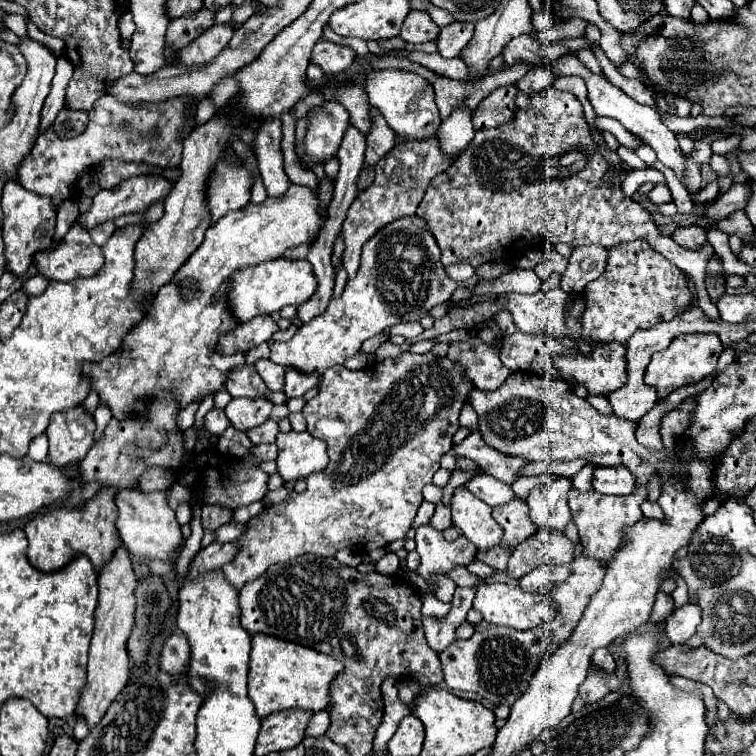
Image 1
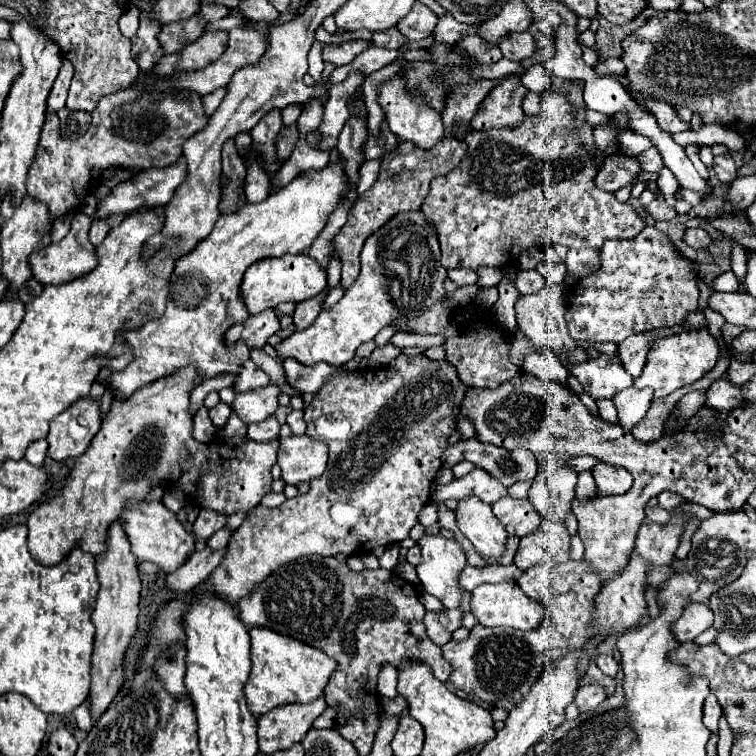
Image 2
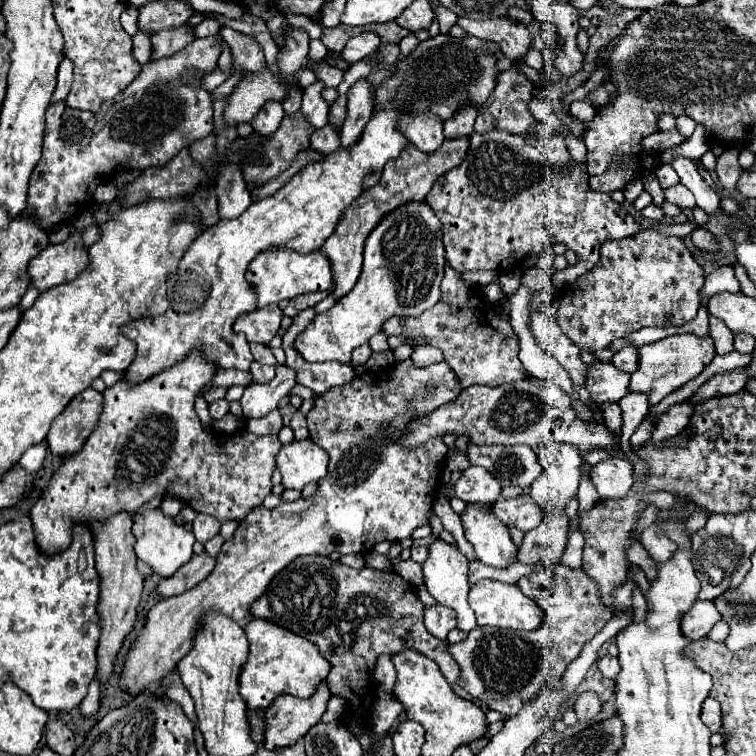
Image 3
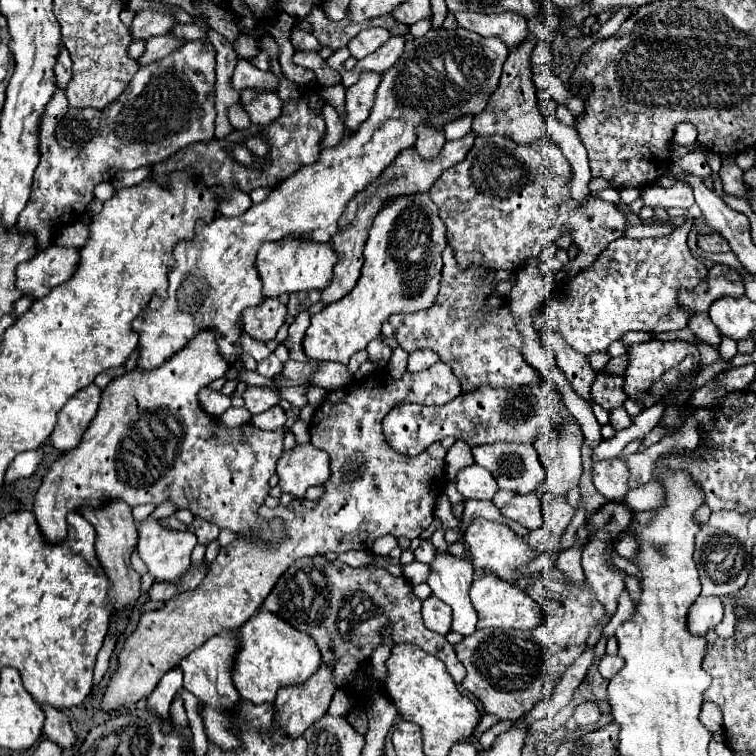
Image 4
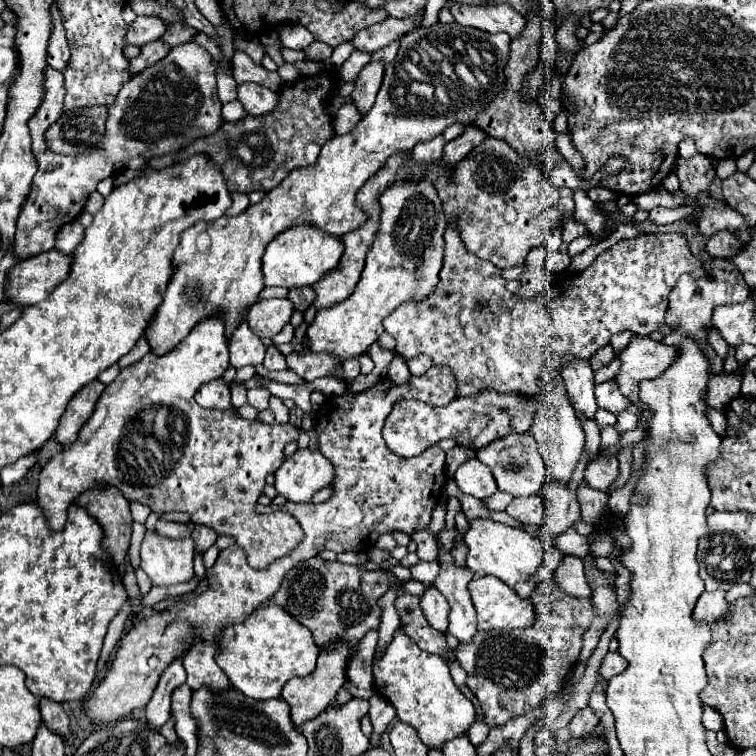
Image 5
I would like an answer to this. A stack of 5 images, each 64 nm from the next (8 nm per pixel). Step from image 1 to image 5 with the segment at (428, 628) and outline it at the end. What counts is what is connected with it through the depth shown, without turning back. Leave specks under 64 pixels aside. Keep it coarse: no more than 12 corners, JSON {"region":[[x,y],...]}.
{"region":[[434,584],[426,586],[422,606],[426,620],[448,630],[450,606]]}

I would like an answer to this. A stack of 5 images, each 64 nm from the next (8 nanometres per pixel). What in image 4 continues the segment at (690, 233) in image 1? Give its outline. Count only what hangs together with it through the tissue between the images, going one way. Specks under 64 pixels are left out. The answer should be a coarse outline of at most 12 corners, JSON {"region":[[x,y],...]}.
{"region":[[722,234],[698,238],[704,252],[730,252],[730,244]]}

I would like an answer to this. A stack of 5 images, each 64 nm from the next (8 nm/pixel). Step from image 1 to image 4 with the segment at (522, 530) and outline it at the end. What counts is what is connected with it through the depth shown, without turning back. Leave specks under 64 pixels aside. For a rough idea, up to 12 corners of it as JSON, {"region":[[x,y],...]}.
{"region":[[516,494],[500,512],[530,530],[542,526],[536,494]]}

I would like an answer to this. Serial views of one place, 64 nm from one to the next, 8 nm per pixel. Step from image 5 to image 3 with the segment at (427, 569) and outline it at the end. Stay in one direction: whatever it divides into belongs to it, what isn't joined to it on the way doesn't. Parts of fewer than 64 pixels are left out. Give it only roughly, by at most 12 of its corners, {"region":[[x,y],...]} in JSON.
{"region":[[396,562],[394,570],[412,586],[420,586],[422,566],[412,562]]}

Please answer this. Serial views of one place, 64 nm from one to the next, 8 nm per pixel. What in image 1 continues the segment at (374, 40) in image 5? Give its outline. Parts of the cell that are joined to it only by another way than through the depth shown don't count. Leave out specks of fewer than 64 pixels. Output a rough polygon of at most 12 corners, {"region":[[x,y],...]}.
{"region":[[320,40],[312,62],[326,74],[346,70],[356,52],[350,46]]}

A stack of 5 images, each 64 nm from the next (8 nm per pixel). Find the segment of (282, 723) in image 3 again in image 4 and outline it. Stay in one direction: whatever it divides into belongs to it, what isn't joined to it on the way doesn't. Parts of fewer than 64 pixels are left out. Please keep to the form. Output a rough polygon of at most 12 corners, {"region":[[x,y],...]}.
{"region":[[332,662],[274,700],[278,724],[300,736],[336,692]]}

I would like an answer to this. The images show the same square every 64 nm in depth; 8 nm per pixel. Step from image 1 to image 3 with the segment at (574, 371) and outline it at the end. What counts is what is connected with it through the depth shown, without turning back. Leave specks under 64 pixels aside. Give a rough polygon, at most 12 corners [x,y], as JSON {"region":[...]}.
{"region":[[610,362],[588,366],[592,400],[618,404],[628,394],[628,374]]}

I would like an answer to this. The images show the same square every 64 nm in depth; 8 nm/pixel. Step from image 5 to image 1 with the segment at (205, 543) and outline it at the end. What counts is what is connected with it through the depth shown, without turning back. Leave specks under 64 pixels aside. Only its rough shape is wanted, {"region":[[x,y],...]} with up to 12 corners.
{"region":[[202,506],[202,528],[214,532],[232,520],[220,506]]}

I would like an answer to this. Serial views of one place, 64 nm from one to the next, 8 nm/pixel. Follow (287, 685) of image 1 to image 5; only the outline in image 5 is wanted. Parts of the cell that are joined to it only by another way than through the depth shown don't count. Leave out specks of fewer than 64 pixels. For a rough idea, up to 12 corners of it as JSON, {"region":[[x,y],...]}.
{"region":[[262,604],[214,638],[230,684],[280,698],[316,668],[292,614]]}

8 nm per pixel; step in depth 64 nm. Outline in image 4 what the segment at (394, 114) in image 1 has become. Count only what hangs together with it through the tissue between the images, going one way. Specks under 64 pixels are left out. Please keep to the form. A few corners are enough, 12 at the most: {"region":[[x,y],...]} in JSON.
{"region":[[420,130],[414,148],[424,160],[440,154],[442,130]]}

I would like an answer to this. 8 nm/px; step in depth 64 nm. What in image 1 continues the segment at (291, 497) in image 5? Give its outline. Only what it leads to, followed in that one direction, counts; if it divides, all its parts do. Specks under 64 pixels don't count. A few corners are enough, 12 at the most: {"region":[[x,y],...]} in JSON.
{"region":[[278,434],[278,474],[290,482],[328,464],[326,442]]}

